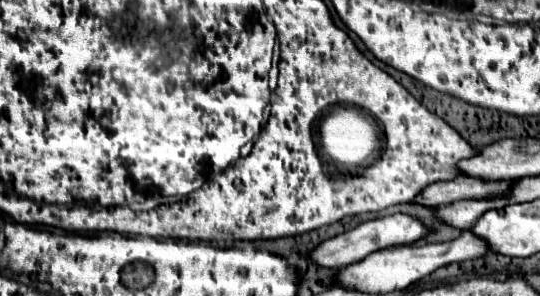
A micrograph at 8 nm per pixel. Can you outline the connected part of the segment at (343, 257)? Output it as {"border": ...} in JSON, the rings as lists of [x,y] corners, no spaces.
{"border":[[[395,214],[395,216],[363,222],[353,230],[347,230],[347,232],[343,232],[339,236],[333,236],[333,238],[321,242],[315,250],[309,252],[309,258],[317,266],[323,266],[323,268],[343,268],[343,266],[349,266],[349,264],[355,264],[355,262],[363,260],[365,256],[369,256],[369,254],[373,254],[377,250],[397,246],[397,244],[411,244],[411,242],[423,238],[425,234],[427,234],[427,228],[419,220],[415,220],[415,218],[407,216],[407,214]]]}

